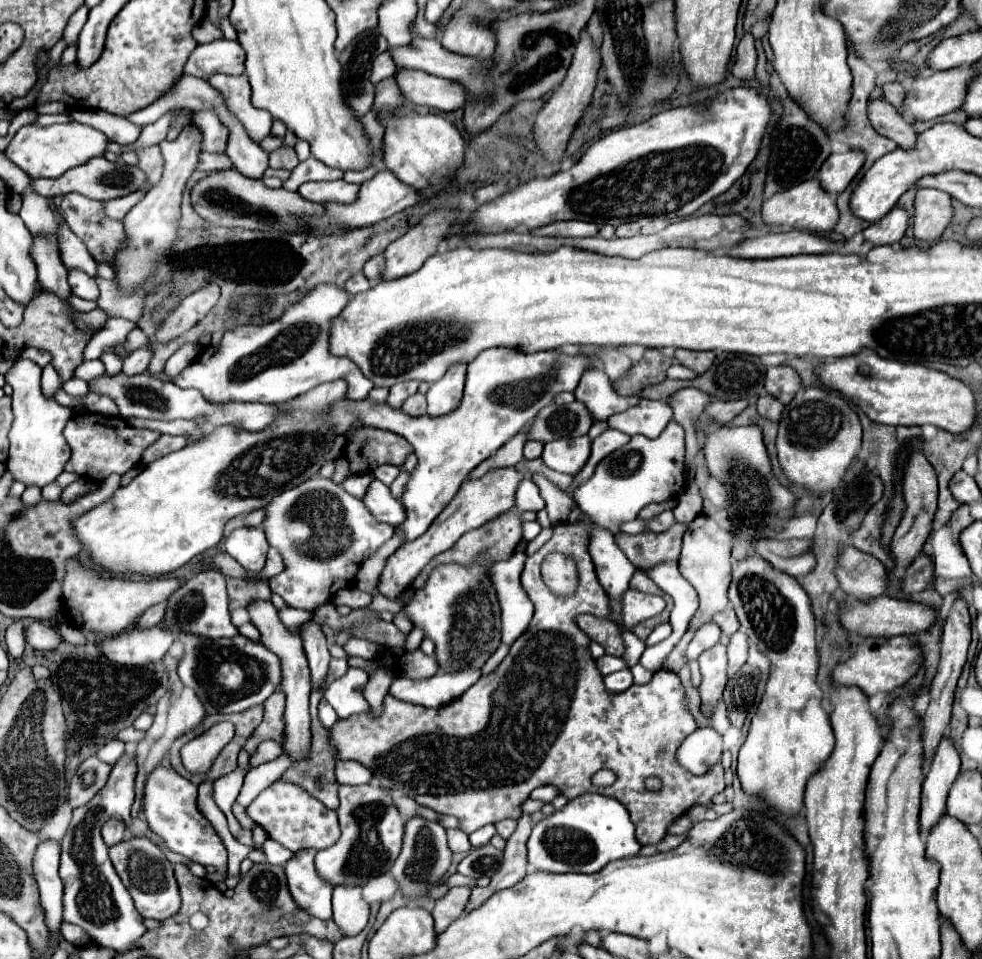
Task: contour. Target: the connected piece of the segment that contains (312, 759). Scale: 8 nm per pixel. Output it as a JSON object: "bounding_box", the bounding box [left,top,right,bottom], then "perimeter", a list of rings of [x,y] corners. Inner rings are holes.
{"bounding_box":[282,673,338,811],"perimeter":[[[328,673],[324,685],[322,685],[320,689],[312,689],[312,693],[310,693],[312,753],[310,753],[308,759],[294,763],[294,767],[290,767],[290,769],[282,775],[282,779],[286,779],[286,781],[290,781],[290,783],[296,783],[296,785],[304,787],[312,797],[316,797],[316,799],[322,801],[328,809],[334,811],[334,809],[338,809],[338,781],[336,781],[336,777],[334,777],[334,765],[336,765],[336,761],[334,761],[332,749],[330,749],[330,745],[328,745],[328,729],[322,727],[322,723],[320,723],[320,719],[318,719],[318,701],[322,699],[322,695],[324,695],[324,691],[326,691],[326,685],[328,685],[330,681],[332,681],[332,675]]]}

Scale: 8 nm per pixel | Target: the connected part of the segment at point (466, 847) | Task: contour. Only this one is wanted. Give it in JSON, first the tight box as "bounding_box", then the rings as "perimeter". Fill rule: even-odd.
{"bounding_box":[448,829,472,853],"perimeter":[[[448,829],[448,845],[454,853],[468,853],[472,849],[470,841],[468,841],[468,835],[460,829]]]}

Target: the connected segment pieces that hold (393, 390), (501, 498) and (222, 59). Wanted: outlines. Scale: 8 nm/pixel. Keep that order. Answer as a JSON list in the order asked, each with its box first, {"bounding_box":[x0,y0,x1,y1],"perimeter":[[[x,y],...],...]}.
[{"bounding_box":[388,381,418,409],"perimeter":[[[402,381],[390,387],[390,395],[388,395],[388,405],[394,409],[400,409],[402,403],[406,401],[406,397],[414,395],[418,391],[418,381]]]},{"bounding_box":[378,467,524,599],"perimeter":[[[502,467],[502,469],[492,469],[480,479],[466,479],[460,485],[460,491],[454,495],[454,499],[444,507],[444,511],[436,517],[436,521],[430,525],[430,529],[418,537],[416,541],[408,541],[400,545],[384,565],[384,571],[380,573],[378,579],[378,591],[388,597],[388,599],[400,599],[414,583],[418,573],[442,551],[448,551],[466,531],[472,531],[490,519],[506,513],[508,509],[514,507],[514,495],[516,495],[516,485],[522,481],[524,473],[520,473],[514,467]]]},{"bounding_box":[184,39,244,79],"perimeter":[[[216,39],[212,43],[198,45],[184,65],[184,73],[208,79],[214,73],[242,75],[244,73],[244,49],[238,41]]]}]

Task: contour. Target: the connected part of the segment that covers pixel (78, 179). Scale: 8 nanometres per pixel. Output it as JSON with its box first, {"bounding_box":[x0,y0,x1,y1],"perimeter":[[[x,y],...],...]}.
{"bounding_box":[32,157,150,201],"perimeter":[[[94,157],[92,161],[78,165],[76,169],[68,169],[68,173],[60,175],[58,179],[34,179],[32,181],[32,189],[36,193],[40,193],[42,197],[56,197],[56,195],[68,195],[68,193],[80,193],[84,197],[90,199],[98,199],[98,201],[108,201],[108,199],[116,199],[122,195],[128,195],[140,187],[150,187],[146,183],[144,173],[138,167],[130,167],[124,163],[110,163],[104,157]]]}

